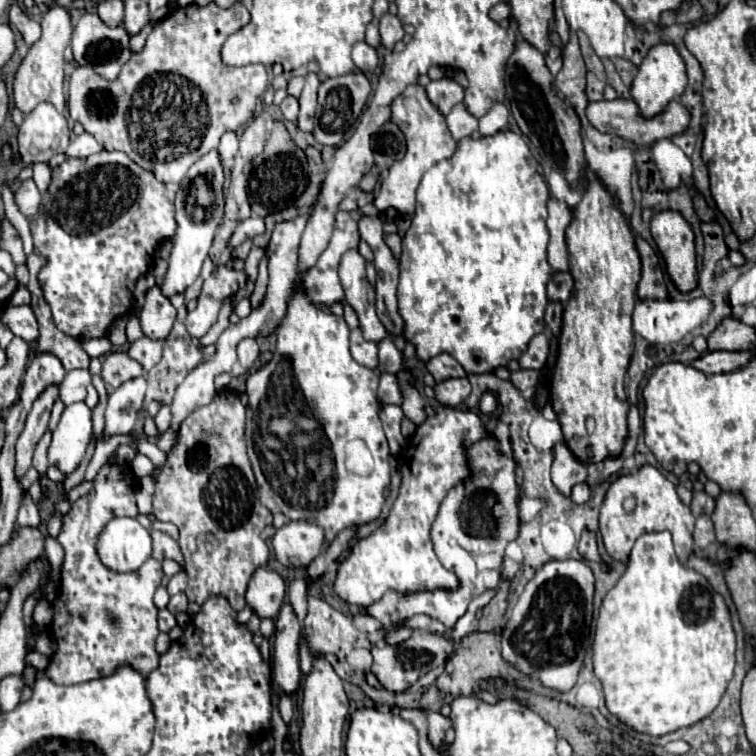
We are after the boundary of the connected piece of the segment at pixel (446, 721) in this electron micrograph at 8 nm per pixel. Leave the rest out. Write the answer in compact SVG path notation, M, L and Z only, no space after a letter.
M428 712L428 736L430 736L430 742L434 748L440 746L440 742L444 740L446 736L446 730L452 726L452 720L450 716L442 716L440 712Z

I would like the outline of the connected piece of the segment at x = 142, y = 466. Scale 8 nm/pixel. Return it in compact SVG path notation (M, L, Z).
M136 456L132 462L132 472L136 478L144 478L144 476L152 474L152 468L154 468L154 464L144 456Z

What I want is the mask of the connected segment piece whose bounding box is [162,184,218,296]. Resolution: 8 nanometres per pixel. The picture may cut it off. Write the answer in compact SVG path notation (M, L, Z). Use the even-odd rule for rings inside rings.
M184 184L176 194L176 222L178 222L178 228L176 228L176 236L174 236L174 248L172 248L172 254L170 254L170 266L168 266L168 272L166 272L164 282L162 282L162 292L166 296L172 296L174 292L184 292L198 278L202 262L208 256L208 250L212 246L214 230L216 230L216 224L218 224L218 218L210 218L210 220L202 220L202 222L192 220L192 216L184 208L186 206L186 190L188 190L188 186Z

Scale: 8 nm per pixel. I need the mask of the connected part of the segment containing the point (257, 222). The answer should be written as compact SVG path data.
M250 216L250 218L246 218L246 220L242 220L240 224L238 224L238 228L236 228L236 232L232 234L232 238L230 238L230 246L232 248L236 248L238 244L242 244L246 238L254 238L254 236L258 236L258 234L264 234L264 220L260 218L260 216Z

